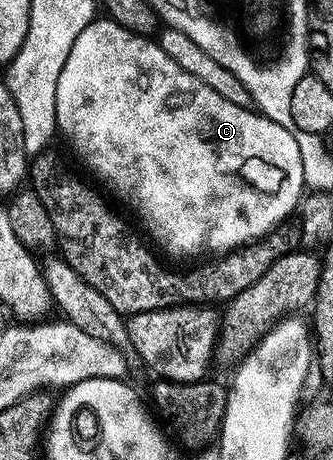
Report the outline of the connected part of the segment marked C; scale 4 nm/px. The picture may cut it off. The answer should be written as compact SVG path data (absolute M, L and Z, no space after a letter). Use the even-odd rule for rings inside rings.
M104 16L87 24L83 32L71 44L71 52L67 52L67 64L63 64L63 72L59 72L59 84L55 84L55 116L60 137L69 141L71 149L77 153L77 158L90 170L97 174L97 178L117 198L122 198L133 209L135 217L141 221L143 229L149 233L148 241L154 247L161 246L165 254L173 258L197 258L200 254L213 254L212 256L224 256L230 250L240 250L243 246L259 242L272 234L282 225L281 222L289 213L300 207L303 191L306 189L303 174L302 157L299 152L299 144L291 131L286 130L280 124L275 124L267 119L256 109L231 104L231 100L223 100L219 92L207 88L207 84L199 84L195 76L189 72L183 72L167 52L156 41L148 37L133 34L127 28L115 24Z

